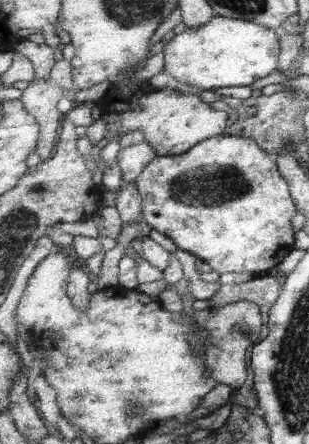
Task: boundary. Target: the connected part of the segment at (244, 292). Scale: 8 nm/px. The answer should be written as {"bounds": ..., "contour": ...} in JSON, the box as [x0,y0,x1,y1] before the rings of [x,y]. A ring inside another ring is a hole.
{"bounds":[208,275,282,319],"contour":[[[262,275],[241,284],[224,284],[208,302],[210,307],[220,308],[232,302],[248,300],[259,304],[262,315],[267,319],[282,294],[282,286],[275,276]]]}

